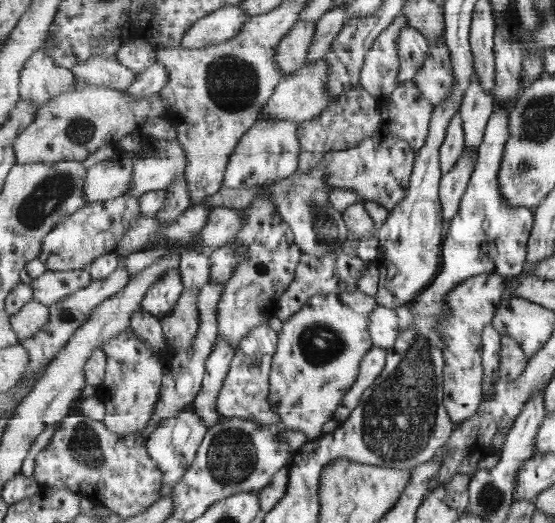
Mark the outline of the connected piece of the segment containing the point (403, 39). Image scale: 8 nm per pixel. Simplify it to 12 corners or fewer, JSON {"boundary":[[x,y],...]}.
{"boundary":[[417,28],[400,36],[401,83],[415,79],[430,44]]}

